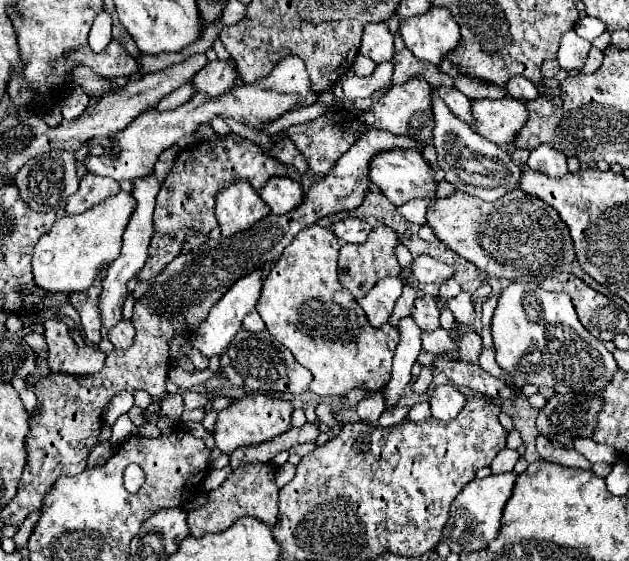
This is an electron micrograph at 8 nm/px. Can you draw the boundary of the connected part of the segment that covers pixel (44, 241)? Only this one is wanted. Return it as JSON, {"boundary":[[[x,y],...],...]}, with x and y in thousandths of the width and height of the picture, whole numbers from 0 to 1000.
{"boundary":[[[189,342],[145,374],[122,385],[94,389],[84,406],[62,424],[52,446],[52,503],[72,520],[122,520],[138,517],[151,496],[189,456],[192,417],[211,381],[215,357],[202,342]]]}

